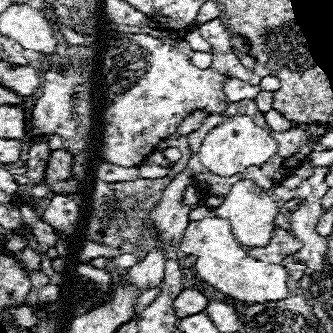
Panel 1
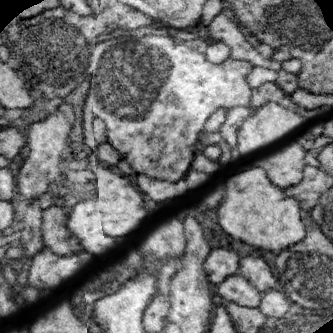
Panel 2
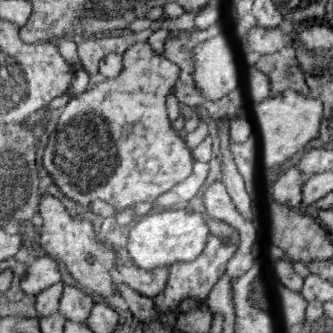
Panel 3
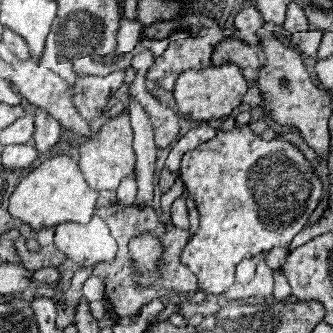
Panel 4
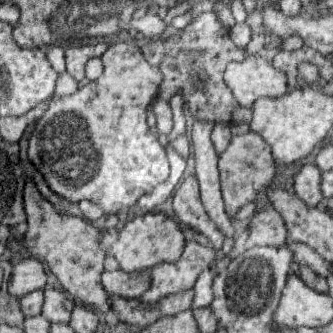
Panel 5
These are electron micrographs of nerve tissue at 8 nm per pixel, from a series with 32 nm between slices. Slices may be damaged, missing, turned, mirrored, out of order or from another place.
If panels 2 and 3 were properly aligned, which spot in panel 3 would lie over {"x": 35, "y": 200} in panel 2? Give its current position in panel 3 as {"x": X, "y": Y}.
{"x": 109, "y": 281}

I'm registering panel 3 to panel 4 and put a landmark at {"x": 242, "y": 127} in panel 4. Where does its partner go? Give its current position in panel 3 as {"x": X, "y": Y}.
{"x": 123, "y": 209}

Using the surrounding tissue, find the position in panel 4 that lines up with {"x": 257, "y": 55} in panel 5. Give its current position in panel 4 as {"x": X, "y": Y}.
{"x": 81, "y": 266}

